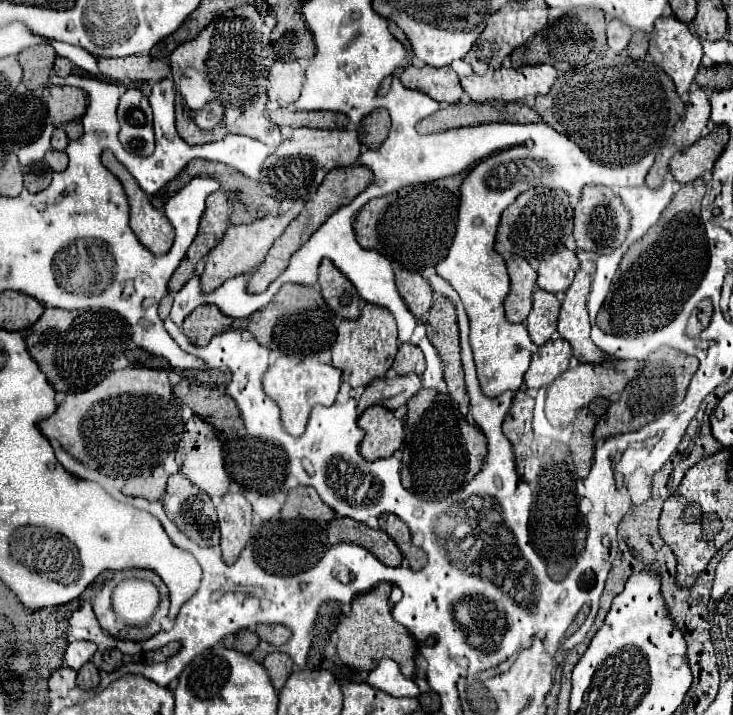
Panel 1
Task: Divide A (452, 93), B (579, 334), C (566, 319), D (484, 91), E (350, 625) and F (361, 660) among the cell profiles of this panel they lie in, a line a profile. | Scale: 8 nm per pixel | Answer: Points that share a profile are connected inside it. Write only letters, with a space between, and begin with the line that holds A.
A
B C
D
E F

